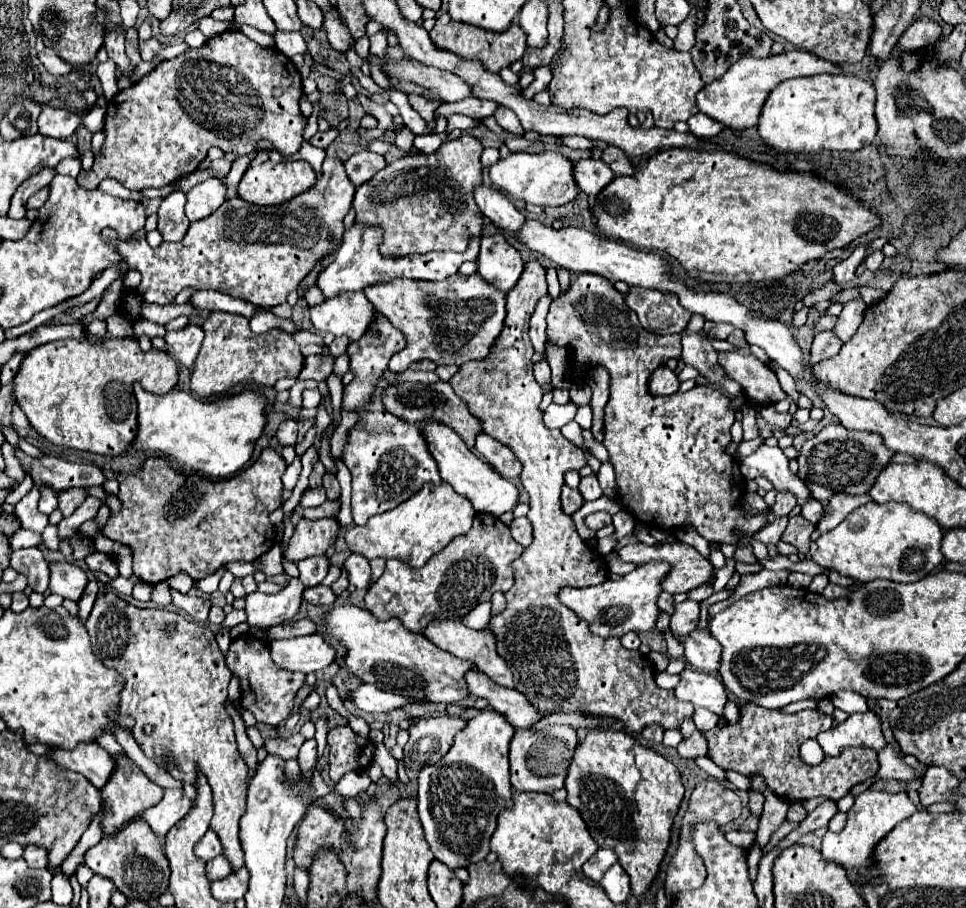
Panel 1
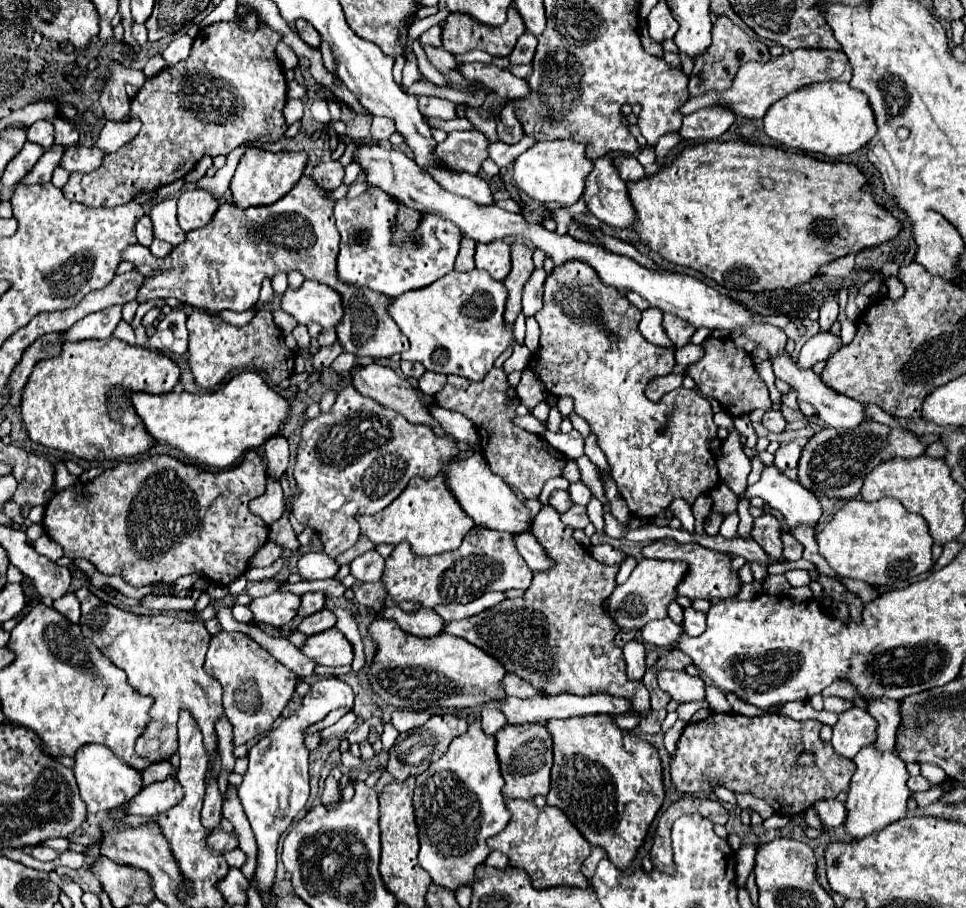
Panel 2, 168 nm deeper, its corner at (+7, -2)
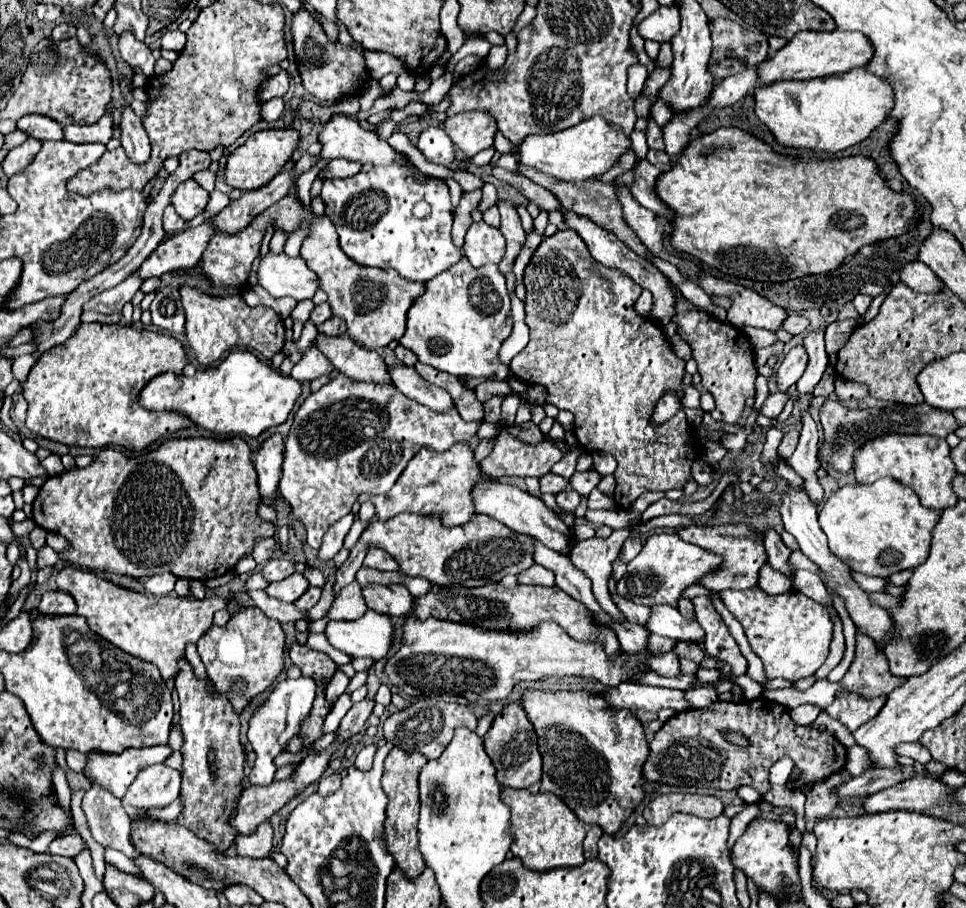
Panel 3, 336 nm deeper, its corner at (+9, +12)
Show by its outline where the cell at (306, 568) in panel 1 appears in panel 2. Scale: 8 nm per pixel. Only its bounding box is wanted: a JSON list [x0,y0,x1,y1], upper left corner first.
[297,553,339,581]

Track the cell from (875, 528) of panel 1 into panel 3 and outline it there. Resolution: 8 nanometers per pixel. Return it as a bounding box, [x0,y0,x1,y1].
[819,479,939,579]

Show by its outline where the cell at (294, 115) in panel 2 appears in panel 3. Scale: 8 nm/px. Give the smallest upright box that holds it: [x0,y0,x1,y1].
[261,99,283,121]

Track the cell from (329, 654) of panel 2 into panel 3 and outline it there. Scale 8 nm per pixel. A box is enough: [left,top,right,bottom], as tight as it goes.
[325,611,393,659]

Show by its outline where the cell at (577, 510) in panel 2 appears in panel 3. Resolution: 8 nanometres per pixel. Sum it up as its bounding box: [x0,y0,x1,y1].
[555,487,581,511]

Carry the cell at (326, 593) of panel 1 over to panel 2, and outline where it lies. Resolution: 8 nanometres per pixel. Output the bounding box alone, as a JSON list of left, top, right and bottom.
[299,591,325,617]

